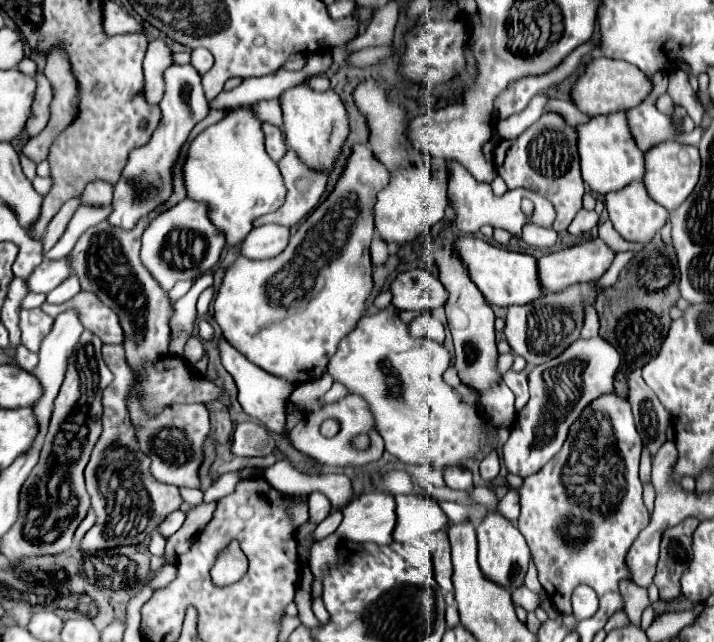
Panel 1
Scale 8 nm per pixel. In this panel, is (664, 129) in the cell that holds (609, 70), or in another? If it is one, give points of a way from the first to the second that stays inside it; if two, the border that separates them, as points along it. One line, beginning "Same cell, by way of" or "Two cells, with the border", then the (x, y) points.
Two cells, with the border (625, 112), (625, 110), (632, 109), (632, 107), (640, 105), (640, 103), (642, 103), (642, 101), (646, 99), (646, 97), (652, 92), (653, 89)

